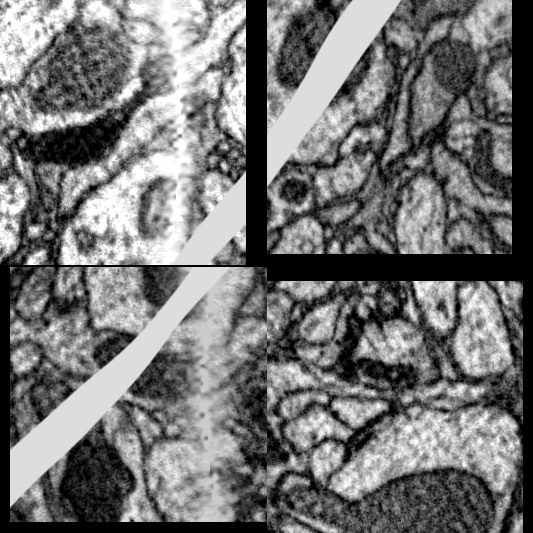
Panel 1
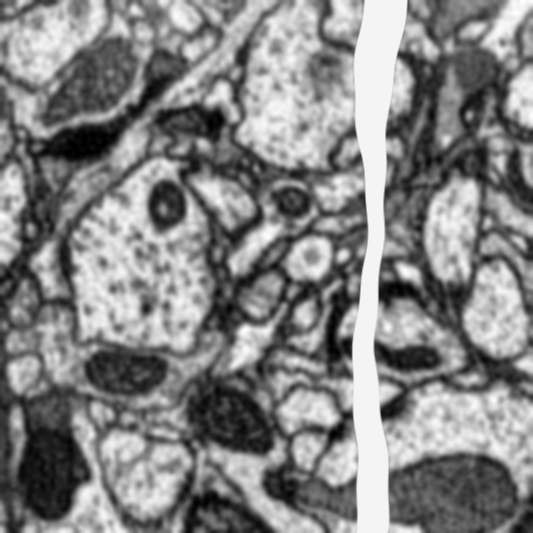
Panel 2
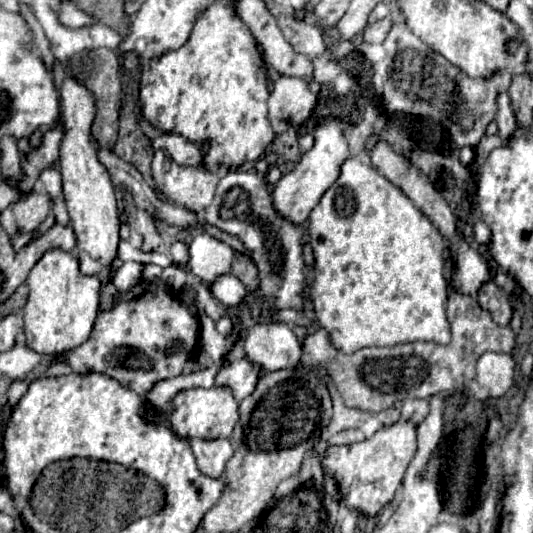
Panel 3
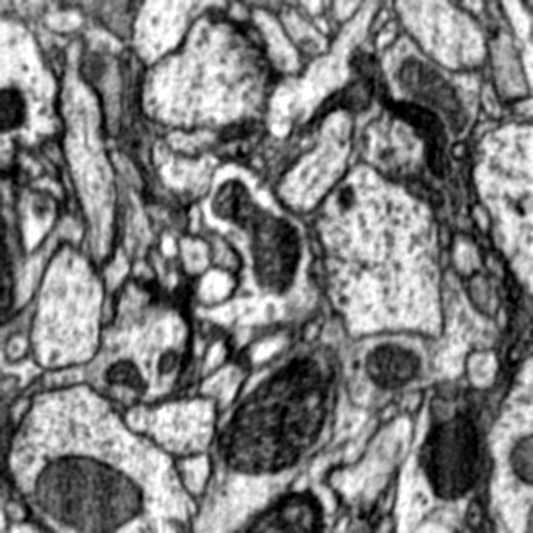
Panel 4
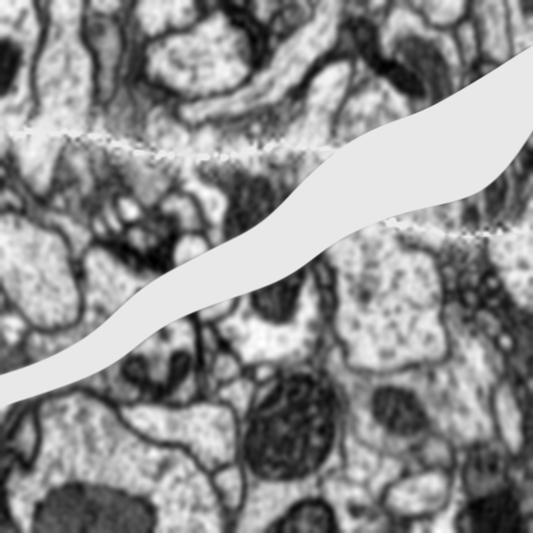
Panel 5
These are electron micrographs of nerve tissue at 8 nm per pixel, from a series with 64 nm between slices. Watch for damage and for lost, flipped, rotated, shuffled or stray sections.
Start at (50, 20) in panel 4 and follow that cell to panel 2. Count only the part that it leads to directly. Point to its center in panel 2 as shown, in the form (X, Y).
(469, 34)

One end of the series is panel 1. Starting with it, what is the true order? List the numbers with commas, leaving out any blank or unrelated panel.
1, 2, 3, 4, 5

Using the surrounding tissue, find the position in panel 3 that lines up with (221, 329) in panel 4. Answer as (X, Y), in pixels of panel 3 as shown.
(231, 327)

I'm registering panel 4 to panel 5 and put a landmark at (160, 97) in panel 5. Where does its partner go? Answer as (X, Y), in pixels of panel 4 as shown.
(162, 123)

